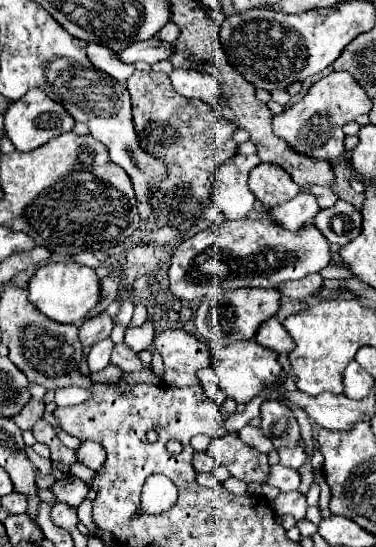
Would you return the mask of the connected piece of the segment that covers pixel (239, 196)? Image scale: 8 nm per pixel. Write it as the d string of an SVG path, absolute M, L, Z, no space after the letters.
M235 154L217 168L213 198L222 212L225 212L225 218L245 218L253 210L255 196L251 196L251 190L247 188L247 176L259 162L261 160L257 154Z

